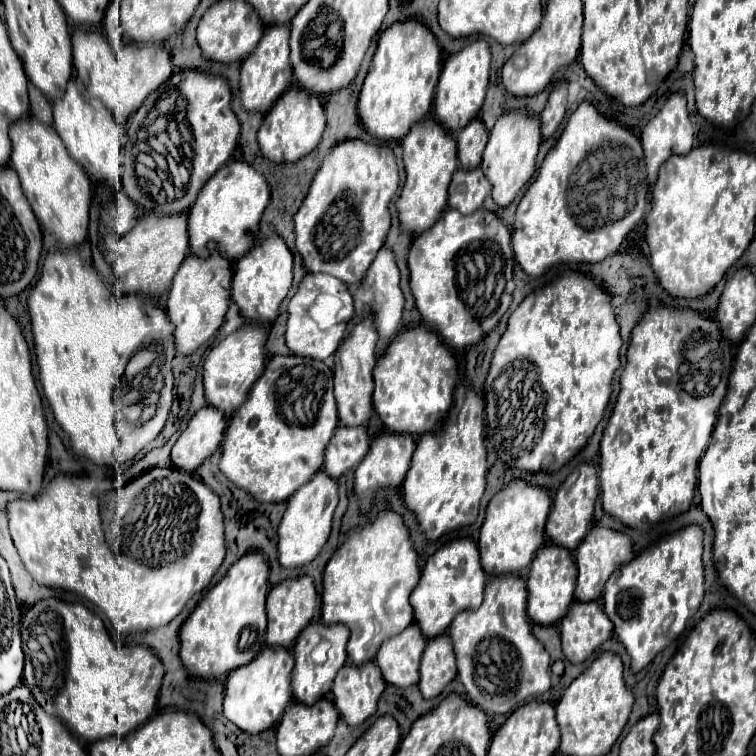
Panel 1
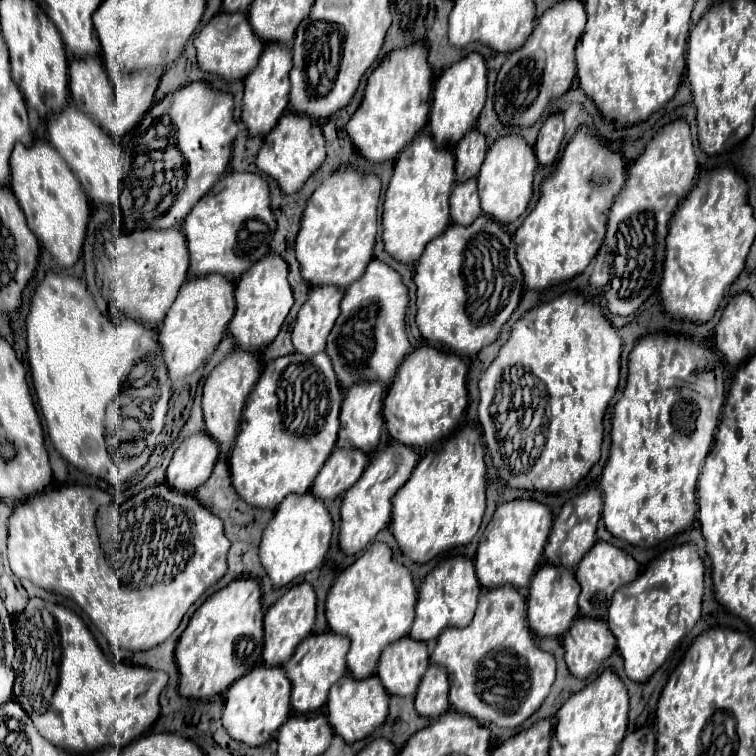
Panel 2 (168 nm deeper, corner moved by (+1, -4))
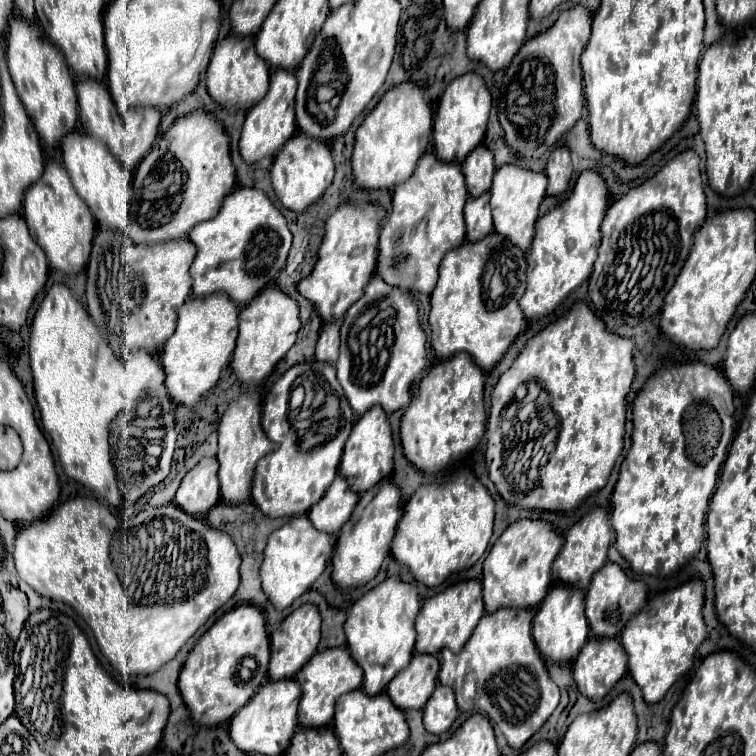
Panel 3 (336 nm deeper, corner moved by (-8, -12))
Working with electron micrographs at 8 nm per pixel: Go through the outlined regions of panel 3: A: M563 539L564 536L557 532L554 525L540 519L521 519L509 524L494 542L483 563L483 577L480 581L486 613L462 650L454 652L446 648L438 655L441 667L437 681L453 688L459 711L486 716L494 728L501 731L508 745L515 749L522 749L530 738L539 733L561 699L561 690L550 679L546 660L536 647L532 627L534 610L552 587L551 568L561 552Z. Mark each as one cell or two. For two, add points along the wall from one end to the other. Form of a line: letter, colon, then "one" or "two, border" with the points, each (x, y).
A: two, border (533, 610), (528, 607), (501, 606), (495, 611), (486, 613)

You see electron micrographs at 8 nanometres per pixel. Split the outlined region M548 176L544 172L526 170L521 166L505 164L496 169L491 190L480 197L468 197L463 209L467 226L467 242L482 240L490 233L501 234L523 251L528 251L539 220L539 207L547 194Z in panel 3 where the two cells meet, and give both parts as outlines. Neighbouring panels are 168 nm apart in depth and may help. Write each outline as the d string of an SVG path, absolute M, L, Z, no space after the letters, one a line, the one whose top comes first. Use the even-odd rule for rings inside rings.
M505 164L496 169L491 190L489 190L491 214L495 233L506 237L523 251L528 251L539 220L539 207L547 194L548 176L544 172L526 170L521 166Z
M489 192L483 193L480 197L468 197L463 209L467 226L467 242L474 243L490 233L495 233L489 200Z

